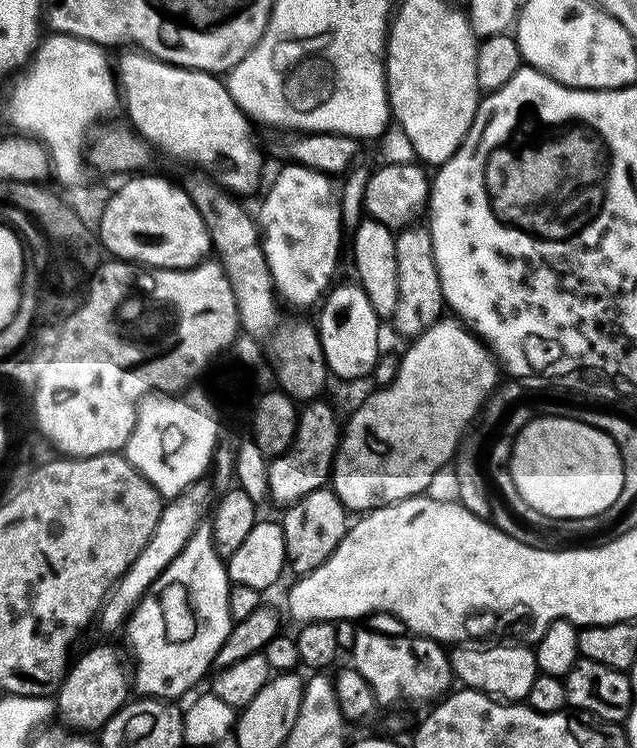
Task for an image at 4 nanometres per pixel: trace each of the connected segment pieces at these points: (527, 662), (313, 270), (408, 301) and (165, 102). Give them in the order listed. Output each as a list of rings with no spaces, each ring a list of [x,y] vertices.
[[[500,642],[497,648],[484,646],[456,646],[451,649],[450,663],[455,679],[461,685],[486,692],[504,702],[524,702],[534,686],[538,674],[536,654],[531,647],[516,642]]]
[[[293,162],[283,167],[273,178],[268,193],[267,188],[263,193],[260,216],[258,212],[262,243],[279,299],[285,305],[308,308],[329,291],[340,260],[340,201],[337,189],[332,189],[331,175]]]
[[[411,226],[397,235],[396,253],[398,254],[398,306],[394,306],[394,314],[390,324],[396,327],[400,336],[415,338],[430,327],[435,320],[441,319],[445,311],[442,282],[438,278],[438,266],[434,262],[434,246],[432,234],[427,227]]]
[[[128,50],[124,57],[120,60],[120,68],[118,64],[118,88],[122,93],[122,108],[128,111],[127,123],[131,125],[137,136],[144,141],[145,144],[151,146],[157,153],[160,152],[164,156],[169,156],[172,160],[177,160],[180,164],[193,164],[193,169],[199,170],[203,175],[207,176],[209,180],[213,180],[215,184],[219,184],[225,192],[235,194],[237,197],[245,198],[251,192],[259,193],[260,179],[264,176],[264,158],[265,153],[259,152],[256,149],[256,136],[252,133],[254,124],[249,117],[244,115],[243,110],[236,105],[234,98],[228,92],[227,83],[219,75],[210,72],[199,72],[193,68],[179,68],[177,64],[165,64],[163,60],[156,60],[153,56],[149,56],[148,53],[139,50]]]

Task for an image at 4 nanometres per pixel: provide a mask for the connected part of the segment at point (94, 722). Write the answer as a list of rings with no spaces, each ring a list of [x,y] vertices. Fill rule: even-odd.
[[[102,644],[86,651],[71,663],[67,675],[56,691],[57,711],[66,716],[70,727],[78,732],[96,730],[108,724],[113,713],[123,707],[129,699],[130,678],[119,663],[120,656],[115,648]]]

